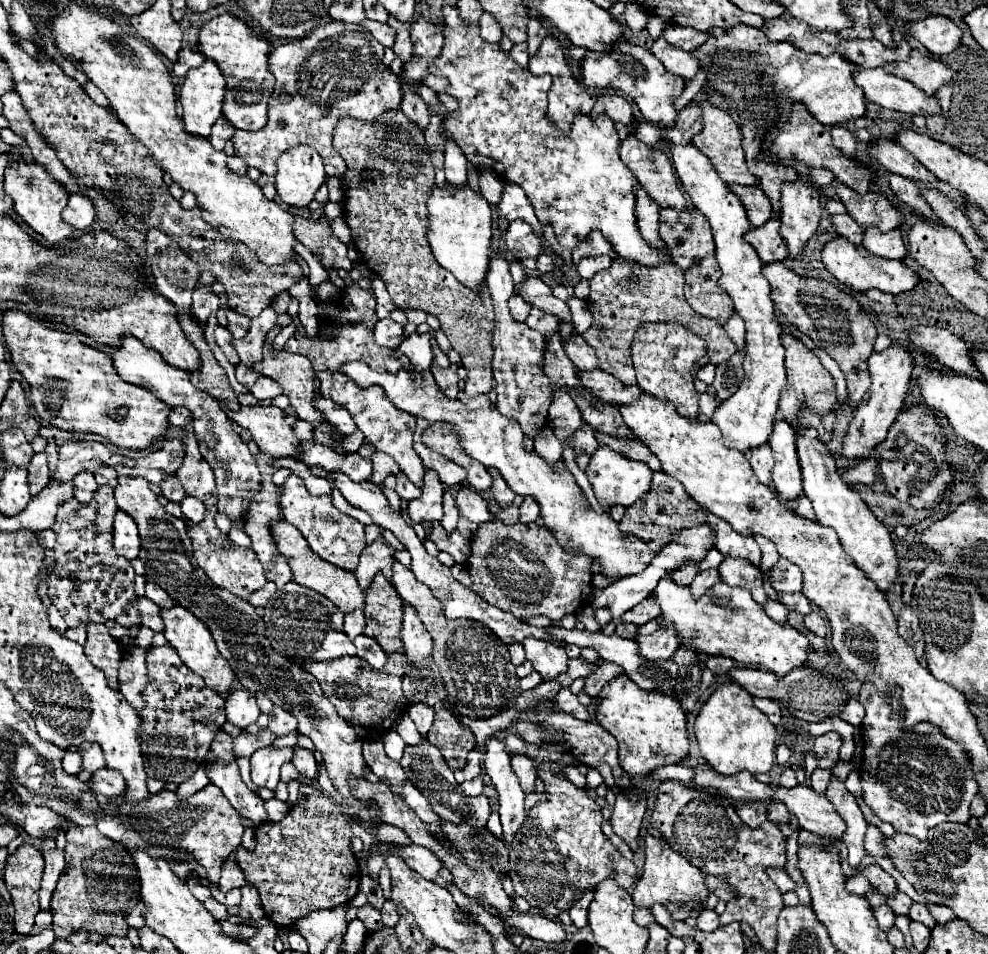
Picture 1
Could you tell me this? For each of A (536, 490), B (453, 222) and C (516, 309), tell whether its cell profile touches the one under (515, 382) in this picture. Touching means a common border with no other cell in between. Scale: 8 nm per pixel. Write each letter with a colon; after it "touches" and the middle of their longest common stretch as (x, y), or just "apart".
A: touches (510, 417)
B: touches (488, 266)
C: touches (511, 313)

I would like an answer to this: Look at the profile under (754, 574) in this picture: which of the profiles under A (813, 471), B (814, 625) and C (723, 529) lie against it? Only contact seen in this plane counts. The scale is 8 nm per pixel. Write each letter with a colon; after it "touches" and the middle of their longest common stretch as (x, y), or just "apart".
A: apart
B: apart
C: touches (743, 558)

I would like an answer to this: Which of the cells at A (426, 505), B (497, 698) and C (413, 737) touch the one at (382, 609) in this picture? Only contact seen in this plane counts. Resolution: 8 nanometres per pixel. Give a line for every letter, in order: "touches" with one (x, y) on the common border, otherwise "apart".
A: apart
B: touches (397, 592)
C: apart

